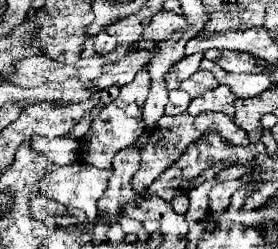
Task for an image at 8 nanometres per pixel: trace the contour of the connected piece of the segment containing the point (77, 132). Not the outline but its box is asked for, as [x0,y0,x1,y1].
[71,112,97,140]

